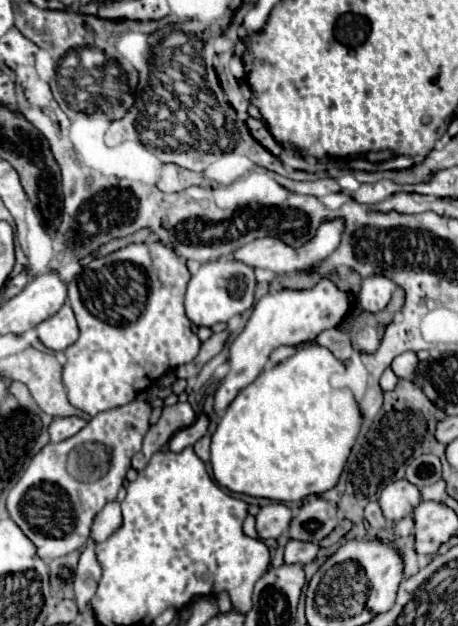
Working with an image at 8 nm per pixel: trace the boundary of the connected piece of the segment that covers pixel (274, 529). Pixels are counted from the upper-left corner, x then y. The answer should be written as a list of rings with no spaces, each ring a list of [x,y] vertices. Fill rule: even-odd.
[[[276,502],[276,504],[262,506],[256,516],[258,538],[268,540],[268,538],[278,538],[278,536],[286,534],[290,520],[292,520],[292,514],[284,504]]]

